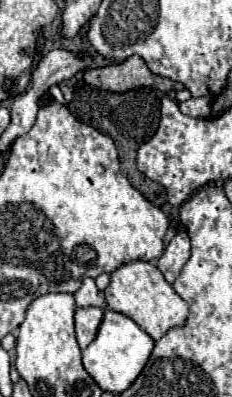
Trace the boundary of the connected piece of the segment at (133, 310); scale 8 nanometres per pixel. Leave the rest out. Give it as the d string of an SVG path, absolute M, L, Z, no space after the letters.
M135 260L129 264L123 264L111 274L111 284L105 290L107 306L115 312L121 312L129 316L133 322L137 322L153 340L159 340L167 330L185 326L189 306L187 302L173 290L173 286L163 278L155 262L143 262Z

